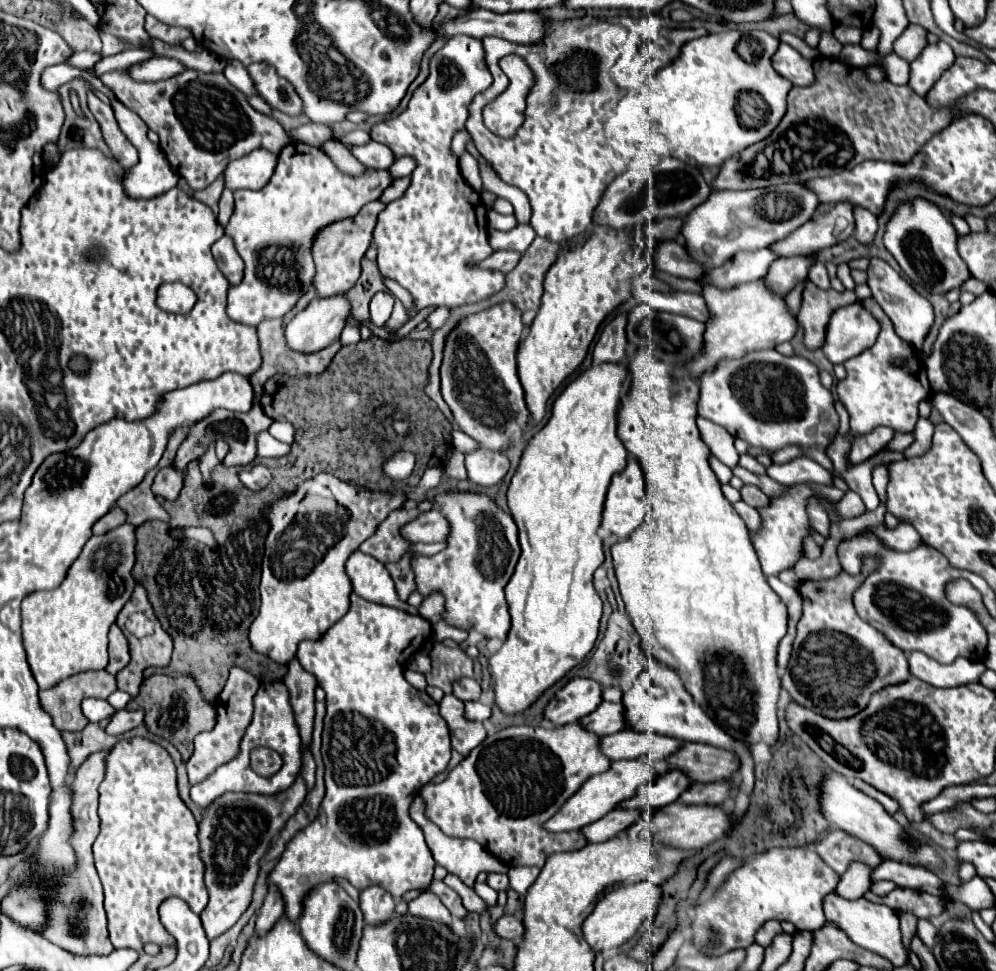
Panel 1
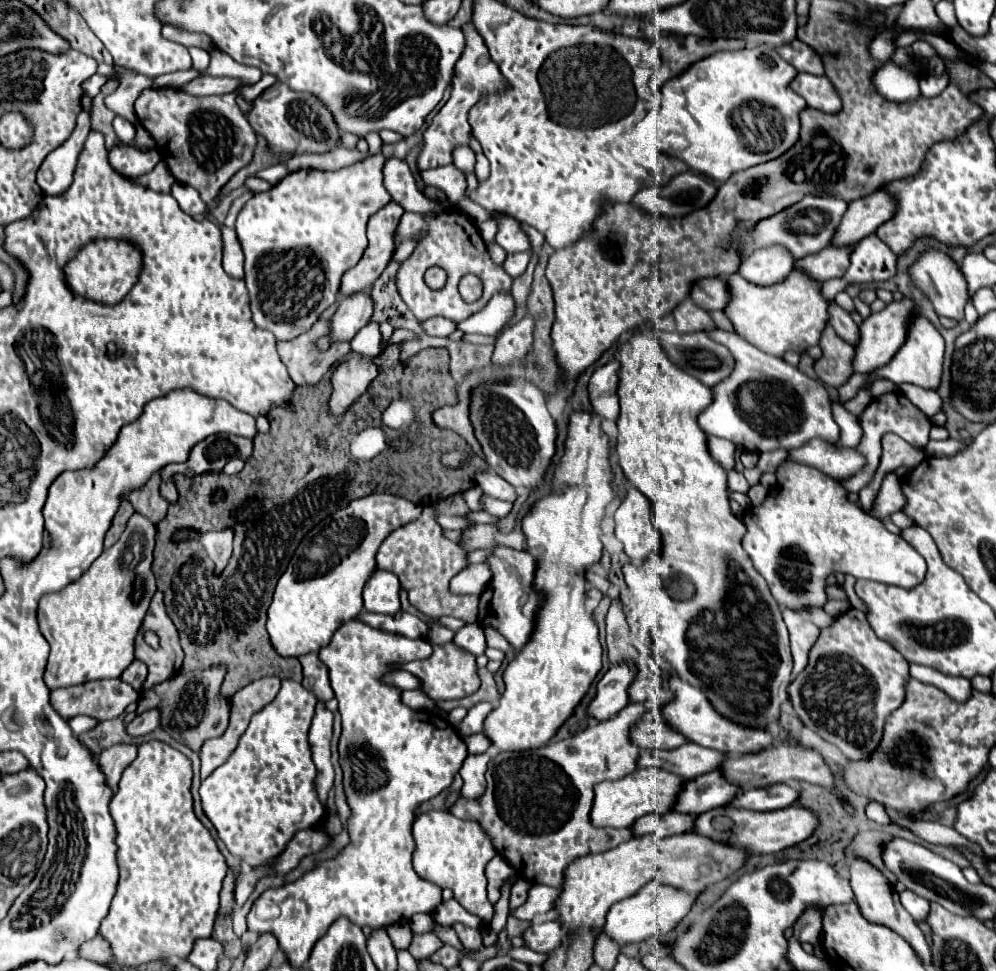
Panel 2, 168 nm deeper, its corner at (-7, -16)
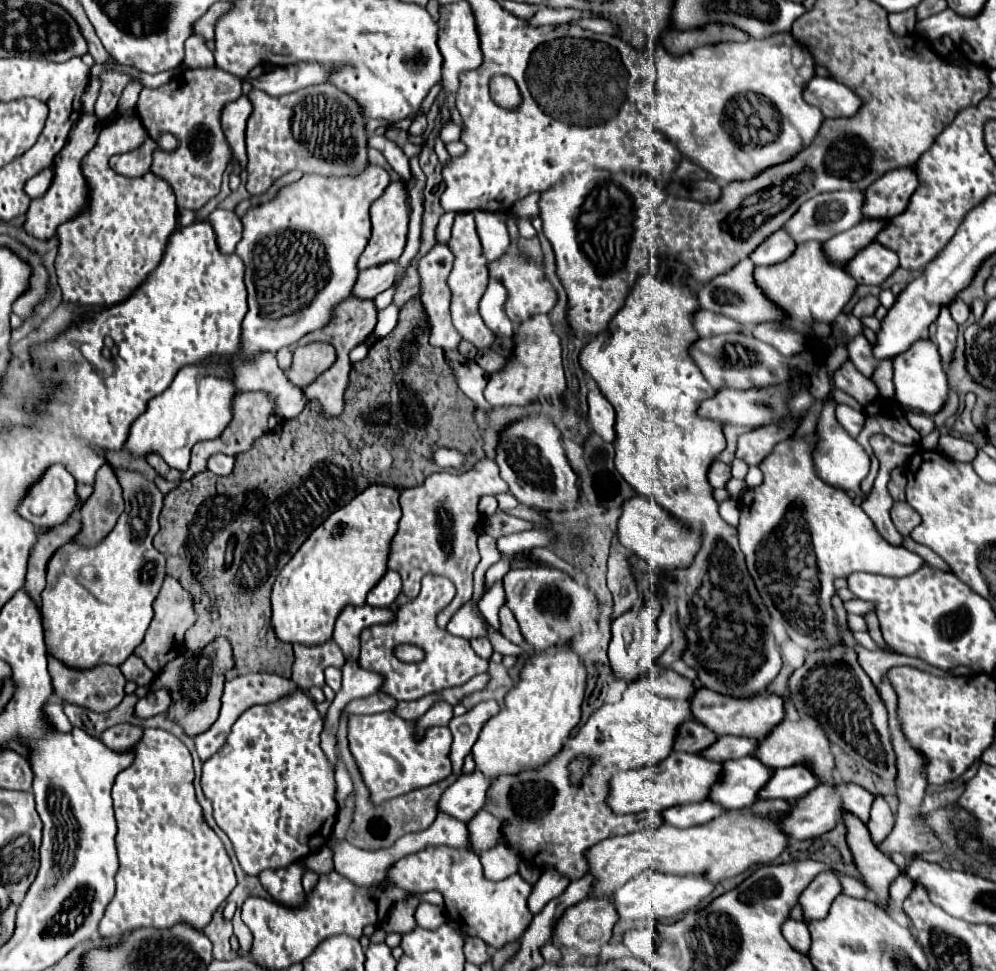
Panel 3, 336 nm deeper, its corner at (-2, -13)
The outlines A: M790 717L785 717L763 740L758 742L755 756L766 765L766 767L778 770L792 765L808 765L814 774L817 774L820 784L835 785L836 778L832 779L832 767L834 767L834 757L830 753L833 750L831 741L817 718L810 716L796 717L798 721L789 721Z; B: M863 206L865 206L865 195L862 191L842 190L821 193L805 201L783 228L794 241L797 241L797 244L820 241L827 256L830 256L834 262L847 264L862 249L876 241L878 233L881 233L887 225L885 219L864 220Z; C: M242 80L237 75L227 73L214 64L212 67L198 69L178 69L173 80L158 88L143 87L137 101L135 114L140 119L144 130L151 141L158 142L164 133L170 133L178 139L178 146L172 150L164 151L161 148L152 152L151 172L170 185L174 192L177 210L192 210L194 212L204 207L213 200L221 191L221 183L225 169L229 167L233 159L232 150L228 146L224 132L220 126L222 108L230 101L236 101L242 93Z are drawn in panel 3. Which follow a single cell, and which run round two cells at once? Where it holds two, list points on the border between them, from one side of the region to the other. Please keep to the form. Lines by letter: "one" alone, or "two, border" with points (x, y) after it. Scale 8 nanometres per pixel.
A: one
B: two, border (863, 220), (851, 228), (838, 232), (822, 243)
C: one

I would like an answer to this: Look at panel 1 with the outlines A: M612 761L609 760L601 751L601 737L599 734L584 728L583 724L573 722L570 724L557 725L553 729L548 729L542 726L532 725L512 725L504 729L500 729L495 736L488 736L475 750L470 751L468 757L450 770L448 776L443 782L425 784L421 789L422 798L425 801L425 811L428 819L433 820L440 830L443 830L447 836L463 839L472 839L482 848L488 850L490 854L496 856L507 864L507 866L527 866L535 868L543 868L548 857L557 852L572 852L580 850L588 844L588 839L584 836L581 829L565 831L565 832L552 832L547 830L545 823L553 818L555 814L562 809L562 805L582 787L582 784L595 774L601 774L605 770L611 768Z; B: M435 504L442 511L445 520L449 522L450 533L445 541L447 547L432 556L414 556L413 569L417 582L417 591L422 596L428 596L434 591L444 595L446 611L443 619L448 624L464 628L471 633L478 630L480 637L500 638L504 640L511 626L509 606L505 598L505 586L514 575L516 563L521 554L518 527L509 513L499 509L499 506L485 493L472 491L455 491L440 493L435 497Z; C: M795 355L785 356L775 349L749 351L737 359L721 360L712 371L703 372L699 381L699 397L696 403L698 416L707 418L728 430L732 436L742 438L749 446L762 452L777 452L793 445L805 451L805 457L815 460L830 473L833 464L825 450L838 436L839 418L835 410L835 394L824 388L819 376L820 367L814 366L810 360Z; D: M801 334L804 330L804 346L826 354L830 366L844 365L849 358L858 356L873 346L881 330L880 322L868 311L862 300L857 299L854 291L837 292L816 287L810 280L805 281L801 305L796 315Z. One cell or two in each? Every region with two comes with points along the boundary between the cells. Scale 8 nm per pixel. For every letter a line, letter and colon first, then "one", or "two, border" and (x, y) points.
A: one
B: one
C: one
D: two, border (857, 299), (852, 303), (838, 307), (829, 316), (820, 351)

